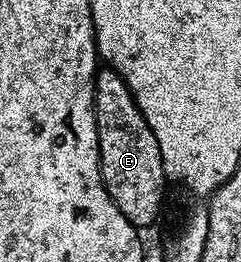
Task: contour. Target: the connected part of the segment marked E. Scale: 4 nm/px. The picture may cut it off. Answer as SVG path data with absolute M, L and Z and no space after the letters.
M108 67L98 68L93 78L93 114L105 190L131 224L138 227L151 224L161 213L161 196L167 186L159 143L155 143L155 135L151 135L151 127L147 127L147 119L143 119L127 83Z

